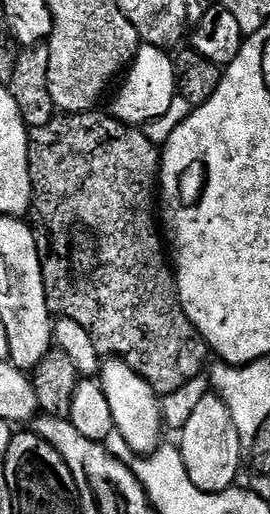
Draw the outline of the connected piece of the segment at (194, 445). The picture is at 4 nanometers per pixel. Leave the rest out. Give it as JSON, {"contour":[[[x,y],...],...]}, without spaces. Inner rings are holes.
{"contour":[[[209,393],[200,399],[199,405],[192,411],[188,423],[180,430],[180,448],[188,479],[205,493],[222,493],[235,484],[238,468],[244,465],[244,450],[236,423],[232,422],[227,405],[215,393]]]}

